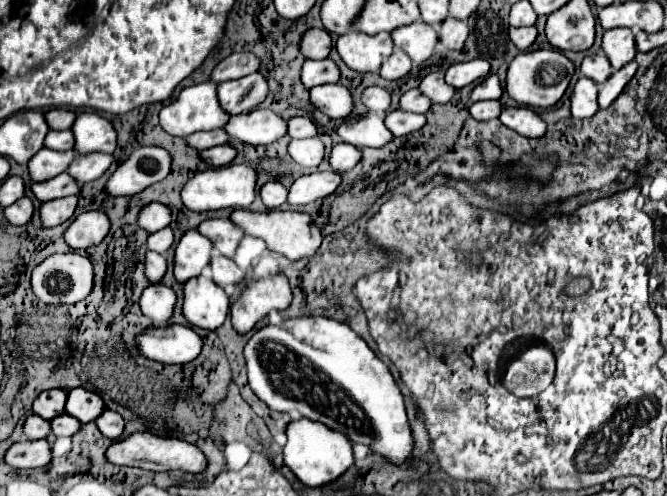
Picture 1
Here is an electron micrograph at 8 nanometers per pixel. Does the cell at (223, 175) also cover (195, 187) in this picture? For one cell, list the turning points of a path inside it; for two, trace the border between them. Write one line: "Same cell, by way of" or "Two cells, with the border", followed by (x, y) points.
Same cell, by way of (194, 184)

